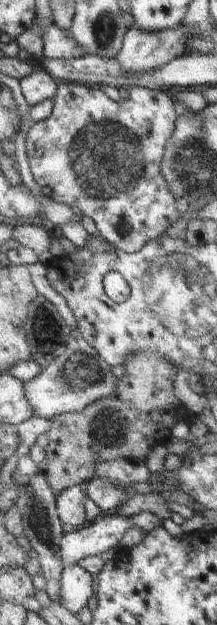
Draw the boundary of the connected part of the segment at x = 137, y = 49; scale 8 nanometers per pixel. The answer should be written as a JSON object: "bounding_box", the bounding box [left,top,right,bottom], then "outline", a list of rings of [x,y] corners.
{"bounding_box":[116,25,188,75],"outline":[[[132,25],[124,38],[124,47],[116,58],[121,70],[142,75],[164,67],[186,51],[188,34],[179,25],[165,32],[141,32]]]}

